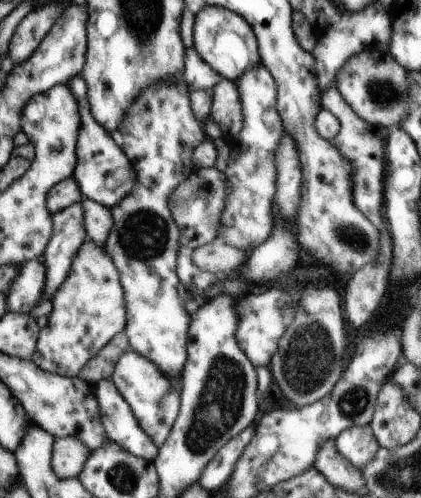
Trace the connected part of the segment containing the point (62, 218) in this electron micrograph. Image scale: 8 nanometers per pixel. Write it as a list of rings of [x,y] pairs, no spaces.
[[[81,201],[54,214],[54,232],[42,258],[47,268],[45,292],[41,303],[51,300],[58,287],[68,276],[78,248],[84,244],[87,232]]]

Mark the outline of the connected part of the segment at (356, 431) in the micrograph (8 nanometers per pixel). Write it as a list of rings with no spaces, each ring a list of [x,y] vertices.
[[[369,424],[351,426],[343,430],[335,438],[335,445],[339,453],[342,453],[358,470],[375,457],[380,447]]]

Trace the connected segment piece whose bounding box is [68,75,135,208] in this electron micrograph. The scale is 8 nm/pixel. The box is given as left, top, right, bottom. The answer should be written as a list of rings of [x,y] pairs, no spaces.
[[[76,75],[68,82],[68,86],[78,99],[79,113],[82,118],[82,131],[78,136],[78,167],[75,169],[74,178],[79,183],[84,198],[111,208],[118,204],[129,190],[132,190],[135,185],[135,169],[119,147],[117,137],[112,136],[101,124],[98,124],[98,121],[94,120],[85,79],[81,75]]]

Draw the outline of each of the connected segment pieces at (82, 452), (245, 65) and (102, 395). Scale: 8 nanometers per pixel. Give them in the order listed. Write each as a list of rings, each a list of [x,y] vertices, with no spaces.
[[[74,435],[62,437],[55,439],[51,465],[61,479],[78,477],[90,456],[91,450],[80,438]]]
[[[212,5],[202,9],[194,22],[193,47],[197,53],[224,79],[237,81],[248,70],[260,66],[259,43],[254,27],[235,11]]]
[[[113,380],[98,381],[93,387],[108,440],[119,444],[131,455],[154,461],[159,456],[159,447],[142,430]]]

